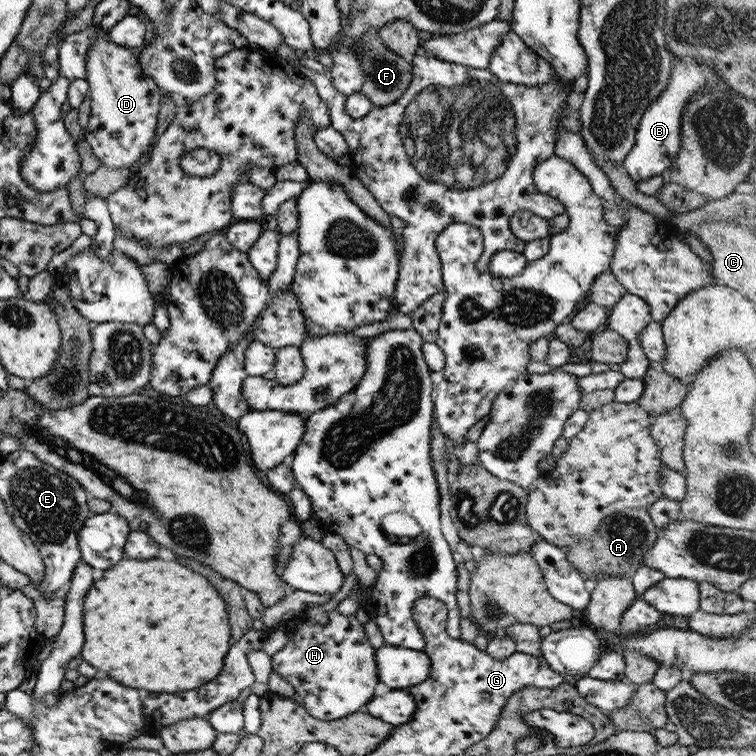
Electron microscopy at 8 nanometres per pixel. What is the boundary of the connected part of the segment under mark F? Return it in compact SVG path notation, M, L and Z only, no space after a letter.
M374 30L365 33L363 38L358 43L354 43L354 45L356 45L354 51L360 57L362 72L366 75L366 80L364 80L360 92L370 99L374 108L388 106L396 102L402 96L402 93L406 91L410 81L412 81L413 64L408 60L404 60L404 58L400 58L398 54L394 54L390 48L383 44L379 38L379 32L374 32Z

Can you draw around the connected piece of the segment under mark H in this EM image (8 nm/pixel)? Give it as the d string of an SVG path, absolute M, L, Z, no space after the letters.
M334 608L328 612L327 617L329 623L321 625L309 622L303 614L299 614L296 618L299 624L295 628L278 628L288 634L288 644L272 656L271 663L272 670L281 675L283 682L290 682L296 694L304 700L306 713L320 721L336 721L363 710L374 698L374 688L379 682L378 663L376 651L368 642L364 634L364 625L360 624L356 615L346 616Z

